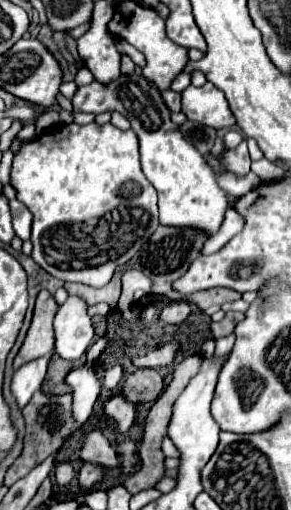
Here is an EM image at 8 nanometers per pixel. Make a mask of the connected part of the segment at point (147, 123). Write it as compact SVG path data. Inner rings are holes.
M136 72L120 74L120 78L110 84L94 80L88 86L80 86L72 98L72 104L76 112L120 112L130 120L132 130L140 138L142 172L158 192L160 224L192 226L208 232L210 236L218 232L228 208L228 194L218 186L216 174L206 158L184 140L180 126L170 120L170 110L158 88Z

